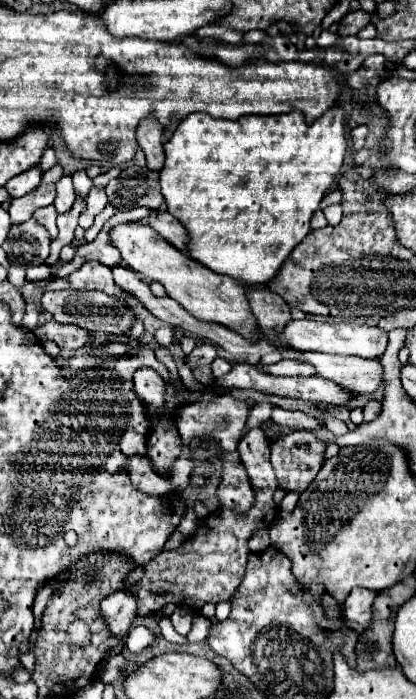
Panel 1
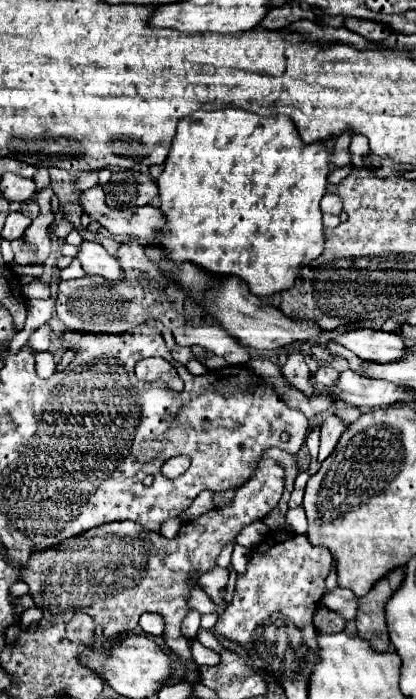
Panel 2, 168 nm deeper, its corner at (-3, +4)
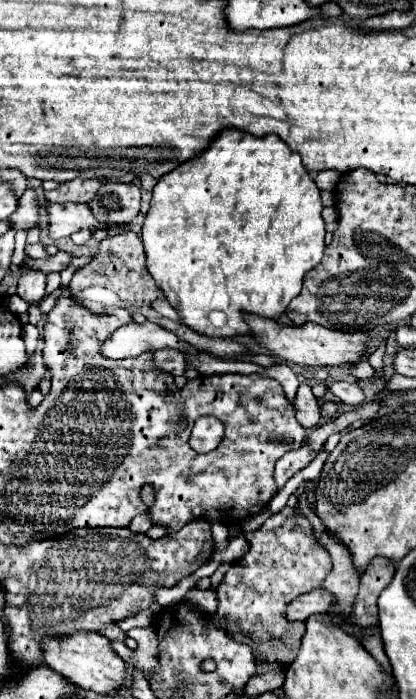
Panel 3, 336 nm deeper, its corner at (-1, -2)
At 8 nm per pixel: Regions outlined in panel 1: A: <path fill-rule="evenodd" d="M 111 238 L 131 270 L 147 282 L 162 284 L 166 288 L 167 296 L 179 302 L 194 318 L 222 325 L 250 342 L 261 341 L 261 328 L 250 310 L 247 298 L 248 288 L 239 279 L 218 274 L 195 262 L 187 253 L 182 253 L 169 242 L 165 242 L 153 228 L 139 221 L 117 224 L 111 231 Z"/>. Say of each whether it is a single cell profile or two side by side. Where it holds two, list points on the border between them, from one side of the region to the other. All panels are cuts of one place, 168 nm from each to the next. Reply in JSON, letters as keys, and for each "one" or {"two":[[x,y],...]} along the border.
{"A":"one"}

